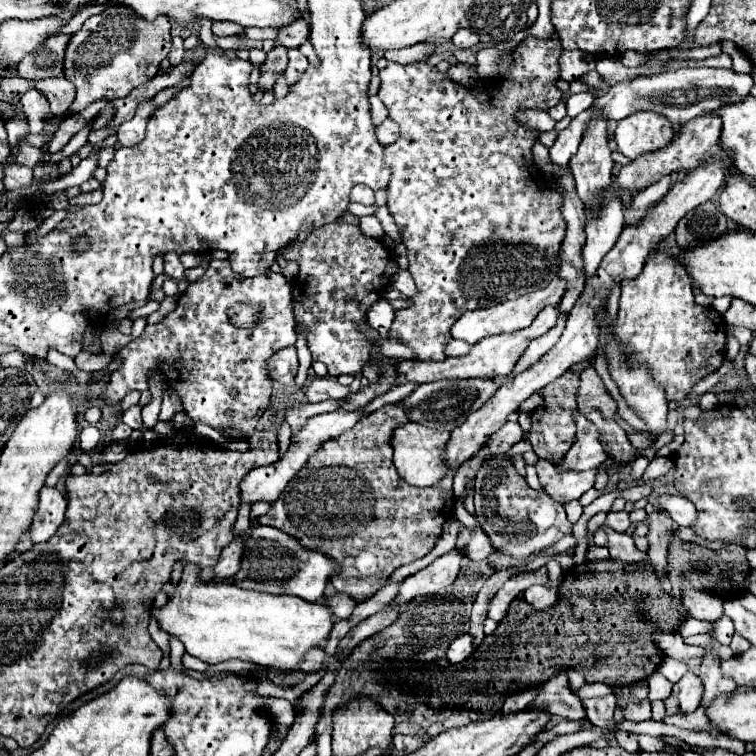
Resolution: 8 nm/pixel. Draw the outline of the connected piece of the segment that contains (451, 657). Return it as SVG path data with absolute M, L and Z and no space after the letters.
M469 633L457 637L457 639L449 645L449 649L447 649L447 661L449 661L451 665L457 665L459 661L465 661L465 659L471 655L471 651L473 651L471 641L473 641L473 639L471 639Z

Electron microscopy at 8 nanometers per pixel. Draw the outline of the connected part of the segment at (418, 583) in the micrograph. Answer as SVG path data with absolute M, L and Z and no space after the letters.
M453 549L453 551L445 553L443 557L435 559L427 569L407 577L401 583L399 593L397 593L397 597L391 603L399 605L399 603L409 603L415 597L439 595L441 591L445 591L457 579L457 573L459 573L463 557L465 555L461 551Z

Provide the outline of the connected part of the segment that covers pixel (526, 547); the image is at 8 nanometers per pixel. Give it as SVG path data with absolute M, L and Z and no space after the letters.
M505 461L499 467L485 465L475 477L475 517L481 529L487 533L493 547L513 559L521 561L533 553L553 547L561 537L569 535L573 525L569 523L561 503L553 501L547 493L531 489L515 467Z

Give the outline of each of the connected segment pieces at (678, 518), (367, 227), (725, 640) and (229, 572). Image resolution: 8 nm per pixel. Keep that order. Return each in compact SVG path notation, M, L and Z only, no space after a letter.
M657 495L655 501L657 501L659 509L663 509L677 525L689 527L697 519L695 505L689 505L689 501L685 497L679 497L679 495Z
M361 217L359 219L359 227L367 237L383 237L383 229L381 223L375 217Z
M723 617L723 619L719 619L719 621L713 625L713 631L715 631L715 637L717 637L719 643L729 645L731 635L733 635L733 623L729 621L729 617Z
M233 541L221 553L221 559L215 565L215 573L219 579L231 579L241 569L241 555L243 555L243 541Z

